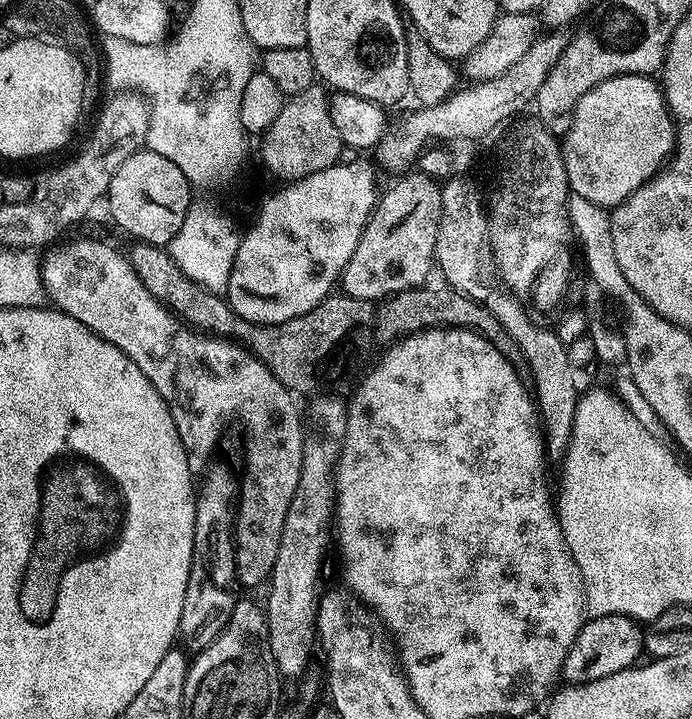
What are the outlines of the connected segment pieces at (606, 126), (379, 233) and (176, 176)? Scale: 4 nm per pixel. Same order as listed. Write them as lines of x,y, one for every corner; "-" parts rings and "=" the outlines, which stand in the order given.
615,76
606,82
598,82
598,86
594,86
586,94
582,94
582,98
576,103
570,126
562,137
566,178
571,195
581,196
586,198
586,202
594,202
598,206
611,210
617,208
626,198
630,198
630,194
634,194
634,190
641,188
651,176
655,176
664,167
676,147
676,126
672,122
672,113
668,111
668,103
664,101
661,85
657,81
655,84
654,81
652,76
=
419,170
409,171
397,180
400,181
393,188
388,188
385,192
383,189
376,207
372,209
371,218
362,230
362,238
358,238
358,246
350,262
344,267
342,292
345,296
351,296
353,301
383,301
387,297
395,296
397,292
421,287
427,281
424,279
434,272
434,242
438,238
438,222
442,218
440,184
=
141,150
130,154
122,166
110,178
110,186
106,197
108,212
112,215
112,220
128,236
133,236
133,241
142,244
154,244
157,246
167,246
182,230
182,222
186,222
188,209
194,203
192,197
193,185
162,154
154,154
147,150

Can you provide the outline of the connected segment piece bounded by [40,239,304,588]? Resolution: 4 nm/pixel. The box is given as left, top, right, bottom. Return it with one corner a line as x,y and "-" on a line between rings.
67,240
49,247
43,253
40,277
47,299
59,311
65,312
70,318
78,318
82,326
118,346
118,350
122,350
122,354
126,354
126,358
130,358
130,362
134,362
138,370
146,374
154,390
158,390
158,394
162,394
168,403
170,418
174,418
178,438
182,438
182,446
188,457
206,456
211,452
220,438
224,416
236,412
244,423
248,445
244,448
244,480
242,476
242,487
238,492
238,508
242,515
236,526
236,580
248,588
256,588
260,583
263,585
272,575
274,558
278,558
278,542
282,542
286,510
290,506
290,498
294,498
294,490
298,490
298,474
302,472
304,428
301,409
299,412
292,401
293,393
282,382
278,382
272,371
243,344
204,330
197,331
183,323
167,304
142,284
142,278
125,253
123,256
118,249
100,240

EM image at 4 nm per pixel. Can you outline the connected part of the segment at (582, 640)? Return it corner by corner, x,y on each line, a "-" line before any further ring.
622,614
594,616
585,619
578,630
578,638
574,638
570,654
566,654
562,676
568,684
585,684
598,678
610,678
610,674
618,674
618,670
633,667
644,651
644,633
637,621

